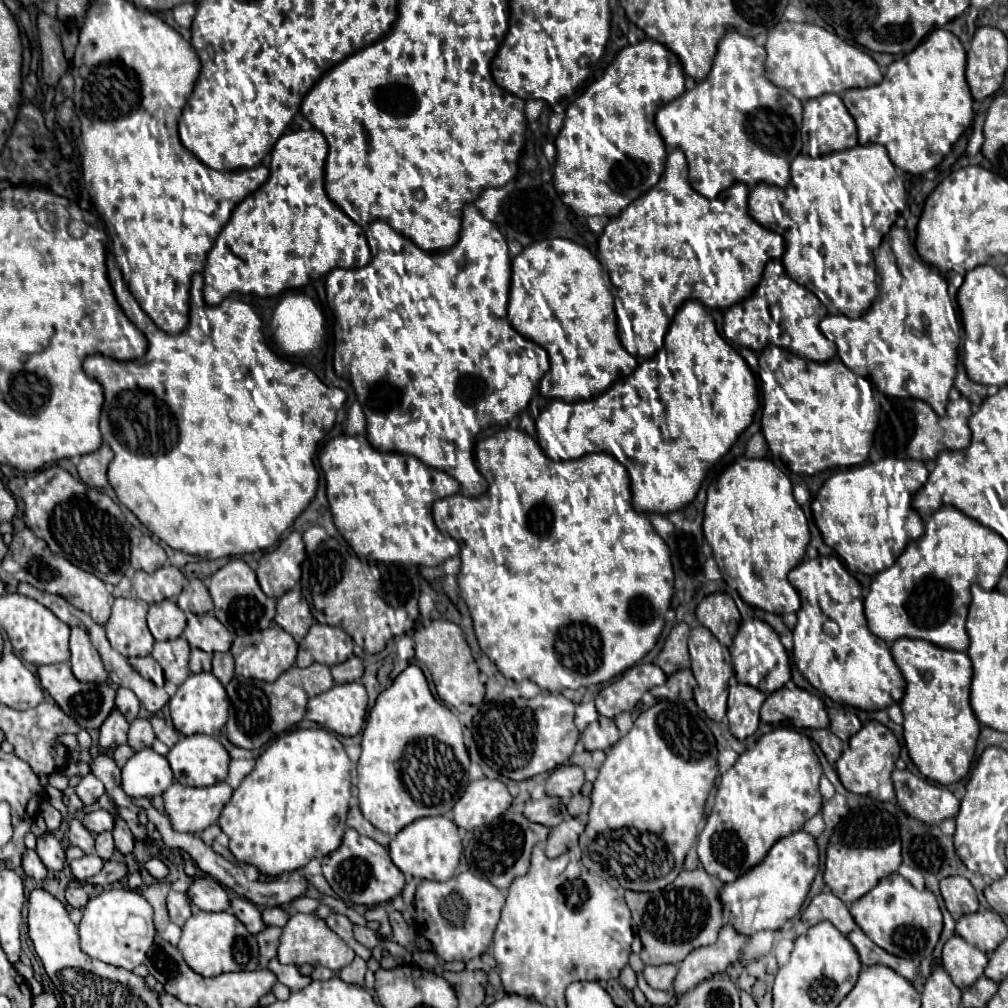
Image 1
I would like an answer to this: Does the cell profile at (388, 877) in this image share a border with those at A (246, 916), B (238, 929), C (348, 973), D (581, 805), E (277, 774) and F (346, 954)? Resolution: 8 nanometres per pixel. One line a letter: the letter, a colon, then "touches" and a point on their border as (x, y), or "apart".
A: apart
B: apart
C: apart
D: apart
E: touches (337, 846)
F: apart

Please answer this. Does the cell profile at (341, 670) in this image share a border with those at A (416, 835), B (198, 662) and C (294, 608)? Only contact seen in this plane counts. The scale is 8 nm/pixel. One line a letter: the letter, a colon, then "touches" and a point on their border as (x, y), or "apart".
A: apart
B: apart
C: apart

